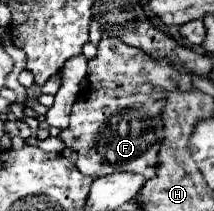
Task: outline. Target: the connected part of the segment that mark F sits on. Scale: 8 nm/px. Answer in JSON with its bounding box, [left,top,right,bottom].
[59,36,191,178]

